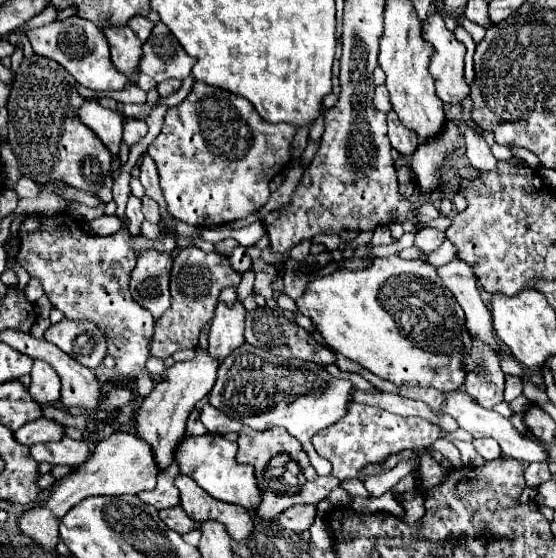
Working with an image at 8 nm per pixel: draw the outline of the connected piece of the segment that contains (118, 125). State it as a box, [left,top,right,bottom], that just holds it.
[80,101,122,155]

